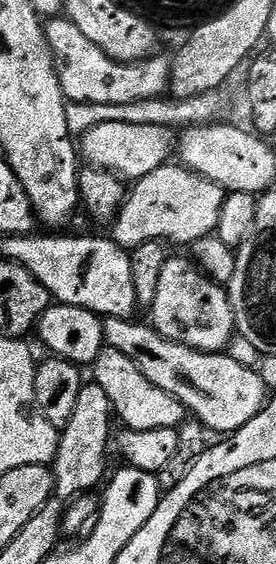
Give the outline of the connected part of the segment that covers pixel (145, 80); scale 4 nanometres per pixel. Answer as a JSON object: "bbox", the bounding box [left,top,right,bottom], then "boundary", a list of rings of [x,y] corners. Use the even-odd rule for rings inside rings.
{"bbox":[43,16,172,104],"boundary":[[[51,16],[43,27],[53,60],[57,68],[57,80],[68,102],[89,104],[133,104],[137,100],[161,98],[168,93],[171,84],[172,59],[152,56],[141,62],[114,62],[101,52],[93,40],[87,39],[66,16]]]}

